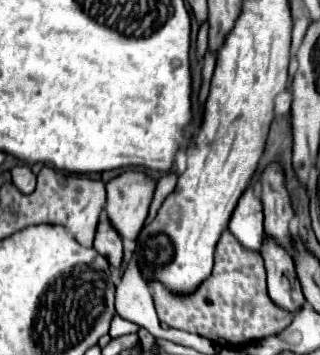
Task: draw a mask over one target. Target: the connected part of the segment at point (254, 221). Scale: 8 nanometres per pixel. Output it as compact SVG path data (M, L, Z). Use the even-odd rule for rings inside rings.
M250 185L242 197L238 199L238 205L230 217L228 229L232 235L248 249L260 251L262 239L264 239L264 227L262 227L262 201L254 193L254 187Z

